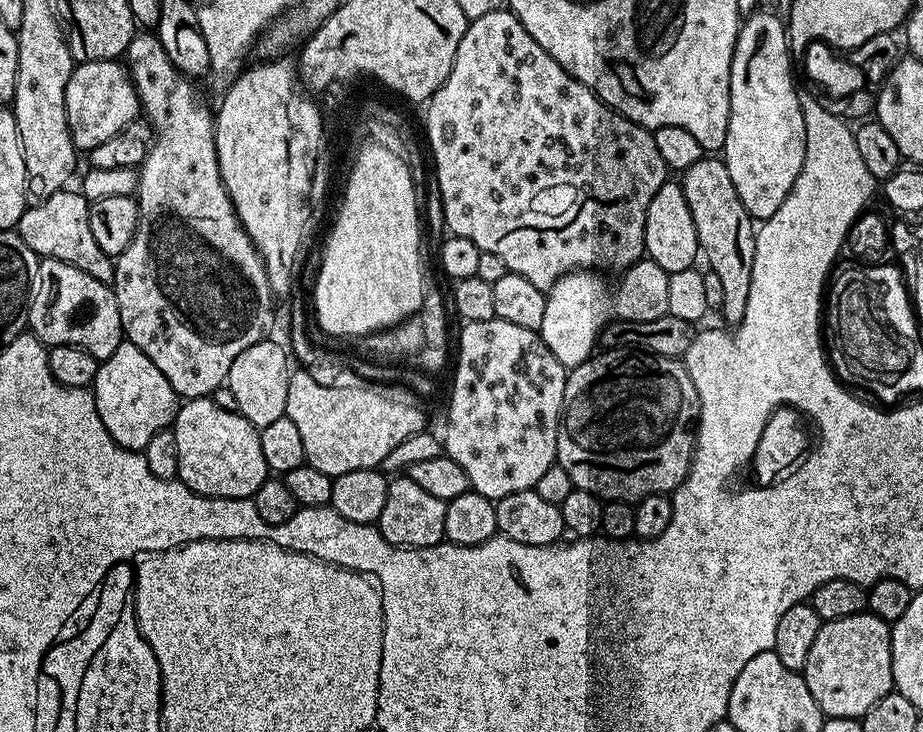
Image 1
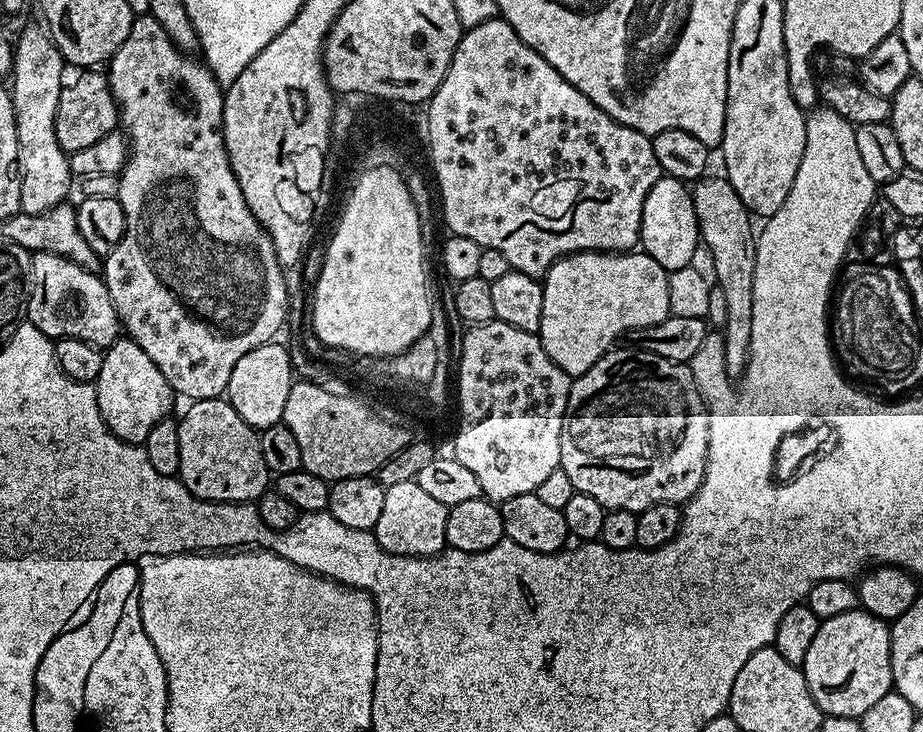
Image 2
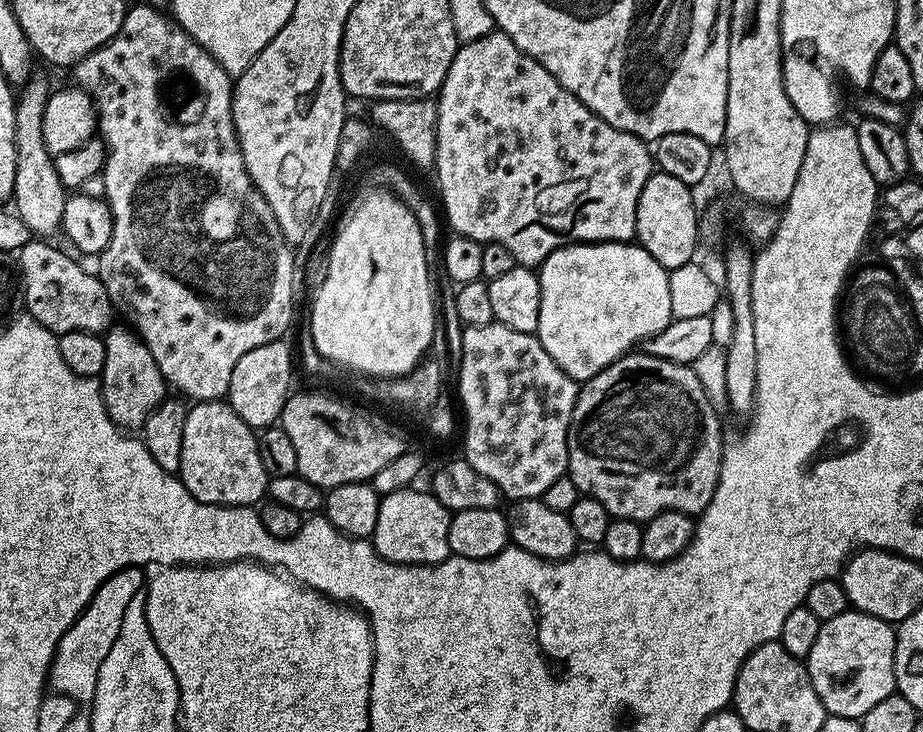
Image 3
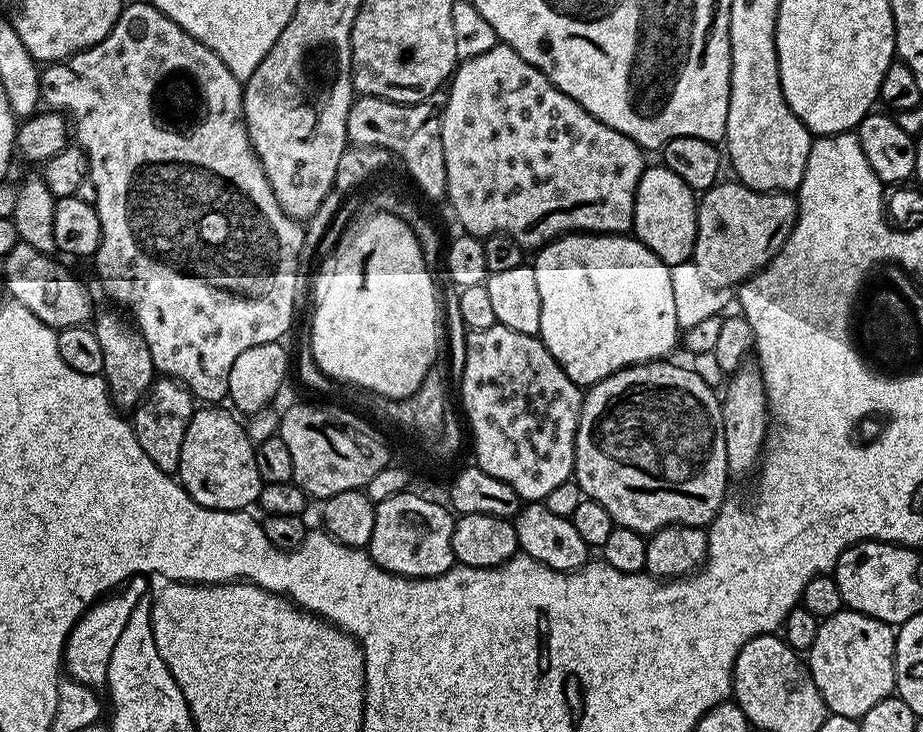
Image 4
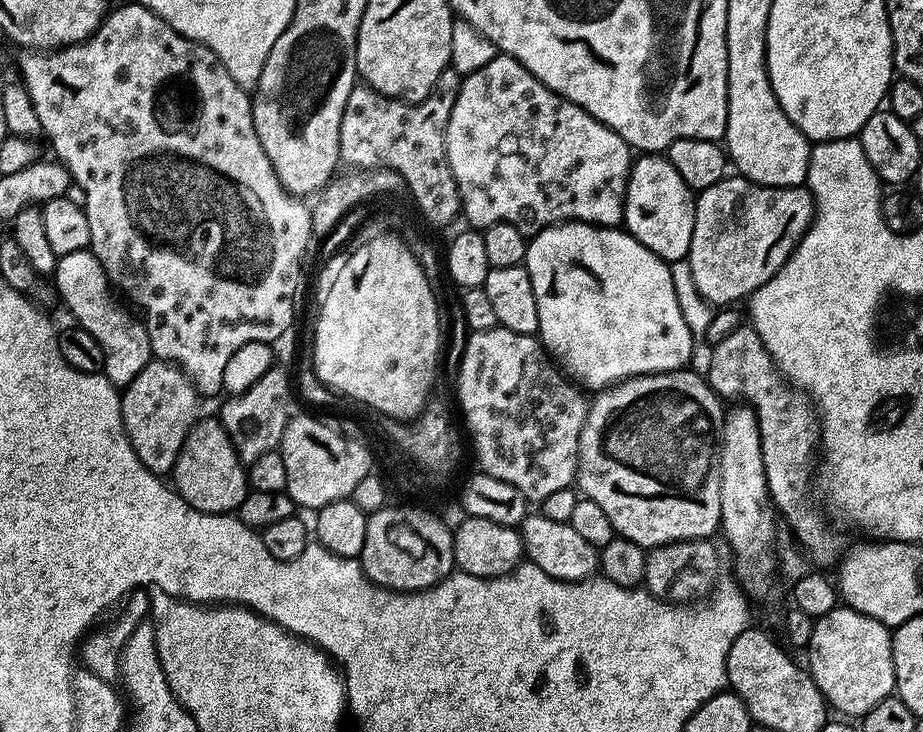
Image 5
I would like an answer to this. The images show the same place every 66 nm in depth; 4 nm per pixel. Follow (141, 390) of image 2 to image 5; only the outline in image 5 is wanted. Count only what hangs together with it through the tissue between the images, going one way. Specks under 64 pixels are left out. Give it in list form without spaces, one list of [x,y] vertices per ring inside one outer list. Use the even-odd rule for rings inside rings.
[[[90,250],[66,254],[56,261],[54,281],[66,307],[72,311],[77,325],[85,328],[102,346],[104,355],[103,375],[110,383],[127,386],[142,374],[144,367],[154,358],[148,331],[139,315],[131,316],[114,295],[106,278],[106,270],[102,270],[102,262]]]

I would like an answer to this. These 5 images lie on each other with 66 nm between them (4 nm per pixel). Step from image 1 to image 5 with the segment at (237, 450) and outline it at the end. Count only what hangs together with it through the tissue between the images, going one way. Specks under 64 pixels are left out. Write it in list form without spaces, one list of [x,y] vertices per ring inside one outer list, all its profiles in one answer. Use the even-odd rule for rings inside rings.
[[[216,418],[197,419],[172,467],[170,480],[181,498],[199,512],[235,513],[250,491],[247,467],[236,452],[230,434]]]

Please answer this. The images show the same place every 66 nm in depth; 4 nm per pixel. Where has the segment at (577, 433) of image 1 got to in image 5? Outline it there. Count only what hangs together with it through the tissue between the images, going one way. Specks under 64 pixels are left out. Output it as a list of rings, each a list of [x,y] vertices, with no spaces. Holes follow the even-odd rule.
[[[681,370],[678,372],[652,372],[649,376],[632,376],[629,380],[622,380],[618,384],[611,384],[609,388],[597,391],[596,397],[591,397],[588,405],[588,413],[586,414],[586,422],[582,426],[582,434],[580,435],[580,466],[578,469],[578,488],[587,499],[598,502],[598,506],[602,506],[602,510],[610,517],[610,522],[614,526],[617,536],[626,538],[630,542],[634,542],[638,546],[642,546],[646,550],[651,550],[662,546],[663,544],[673,544],[674,542],[682,542],[683,540],[706,540],[715,537],[720,528],[720,515],[722,514],[722,486],[720,485],[720,431],[724,425],[725,409],[720,408],[722,405],[721,397],[717,396],[712,388],[708,385],[707,379],[701,373],[695,370]]]

